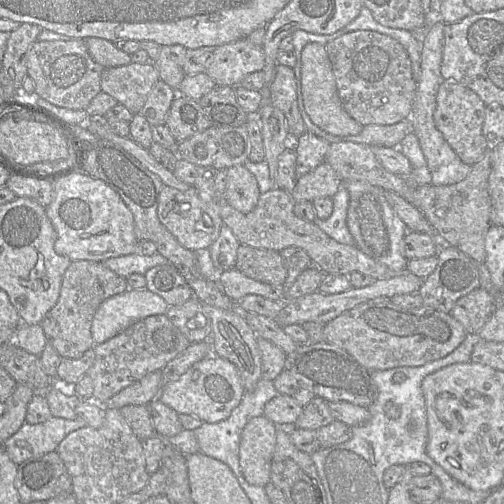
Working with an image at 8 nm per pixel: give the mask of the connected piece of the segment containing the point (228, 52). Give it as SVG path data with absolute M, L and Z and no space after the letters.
M239 39L213 48L205 72L216 85L236 87L247 75L261 71L264 65L263 47Z

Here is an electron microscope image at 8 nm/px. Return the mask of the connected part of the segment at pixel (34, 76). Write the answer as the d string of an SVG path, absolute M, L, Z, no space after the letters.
M38 39L29 48L26 63L27 75L35 85L35 94L58 107L86 110L92 99L101 91L101 74L104 68L92 59L83 39Z

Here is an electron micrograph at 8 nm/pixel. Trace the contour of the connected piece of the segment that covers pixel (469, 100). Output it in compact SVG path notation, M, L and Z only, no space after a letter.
M443 81L438 89L433 114L435 126L459 158L470 166L478 162L488 149L487 140L482 131L485 108L486 104L480 97L460 83Z

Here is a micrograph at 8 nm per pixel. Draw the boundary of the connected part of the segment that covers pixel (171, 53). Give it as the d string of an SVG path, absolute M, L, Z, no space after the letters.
M182 45L162 46L159 56L154 62L160 79L174 90L177 90L185 77L183 65L187 48Z

